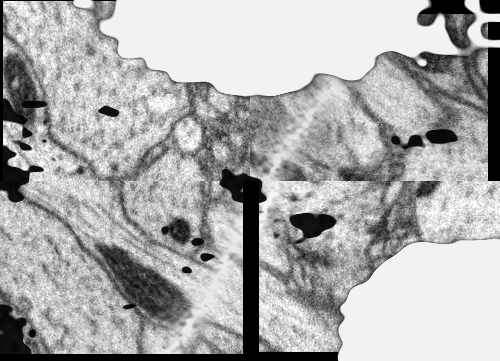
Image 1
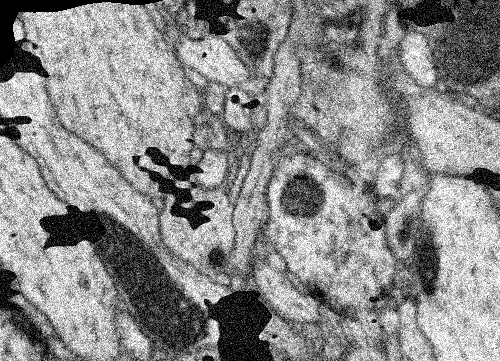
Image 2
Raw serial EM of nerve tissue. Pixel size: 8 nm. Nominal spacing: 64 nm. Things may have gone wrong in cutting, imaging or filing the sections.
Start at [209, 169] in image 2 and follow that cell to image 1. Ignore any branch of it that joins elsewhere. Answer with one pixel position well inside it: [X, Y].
[188, 130]

